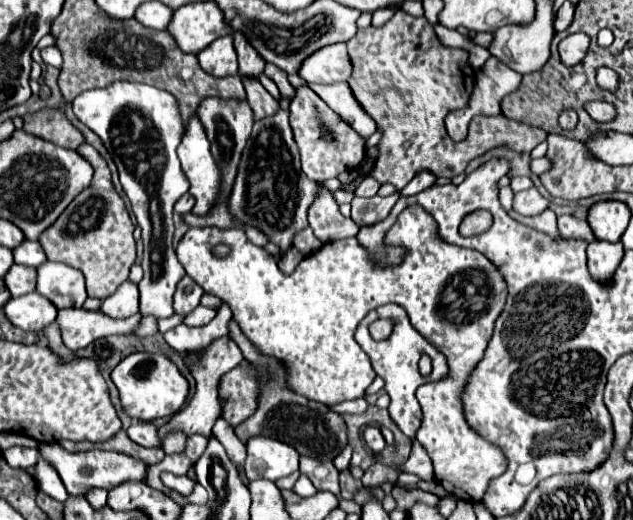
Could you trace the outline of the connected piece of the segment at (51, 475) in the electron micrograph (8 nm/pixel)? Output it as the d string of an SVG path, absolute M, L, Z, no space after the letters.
M39 454L39 460L37 460L37 466L35 466L35 480L39 484L39 490L43 490L45 494L49 494L51 498L55 498L57 502L65 502L69 498L59 474L53 470L53 466L41 458Z

